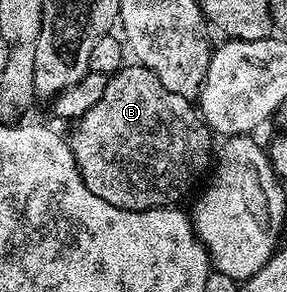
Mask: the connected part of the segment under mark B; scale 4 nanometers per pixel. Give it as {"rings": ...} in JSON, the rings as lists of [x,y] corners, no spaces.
{"rings":[[[139,63],[125,64],[107,80],[102,99],[71,126],[72,137],[67,138],[86,187],[98,199],[106,199],[119,209],[158,209],[179,202],[176,200],[199,179],[204,164],[214,157],[214,147],[212,151],[211,143],[204,141],[197,106],[187,97],[166,91],[158,75]]]}

